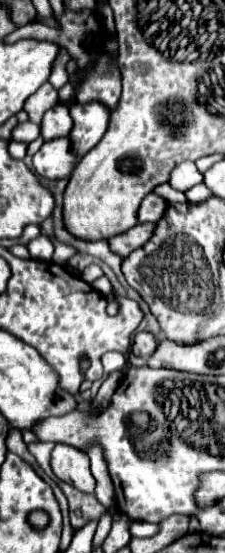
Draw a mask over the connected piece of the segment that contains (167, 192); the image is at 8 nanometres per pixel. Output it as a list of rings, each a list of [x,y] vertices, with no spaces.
[[[164,183],[164,187],[158,187],[154,193],[164,195],[164,197],[166,197],[170,203],[176,203],[176,199],[186,199],[186,195],[184,195],[184,193],[180,193],[180,191],[172,189],[168,183]]]

